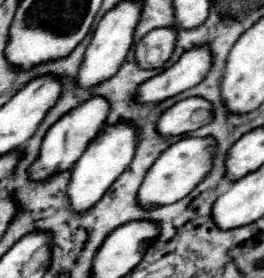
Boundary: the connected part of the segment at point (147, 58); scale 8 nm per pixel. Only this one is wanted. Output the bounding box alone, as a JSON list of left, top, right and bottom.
[135,28,177,70]

